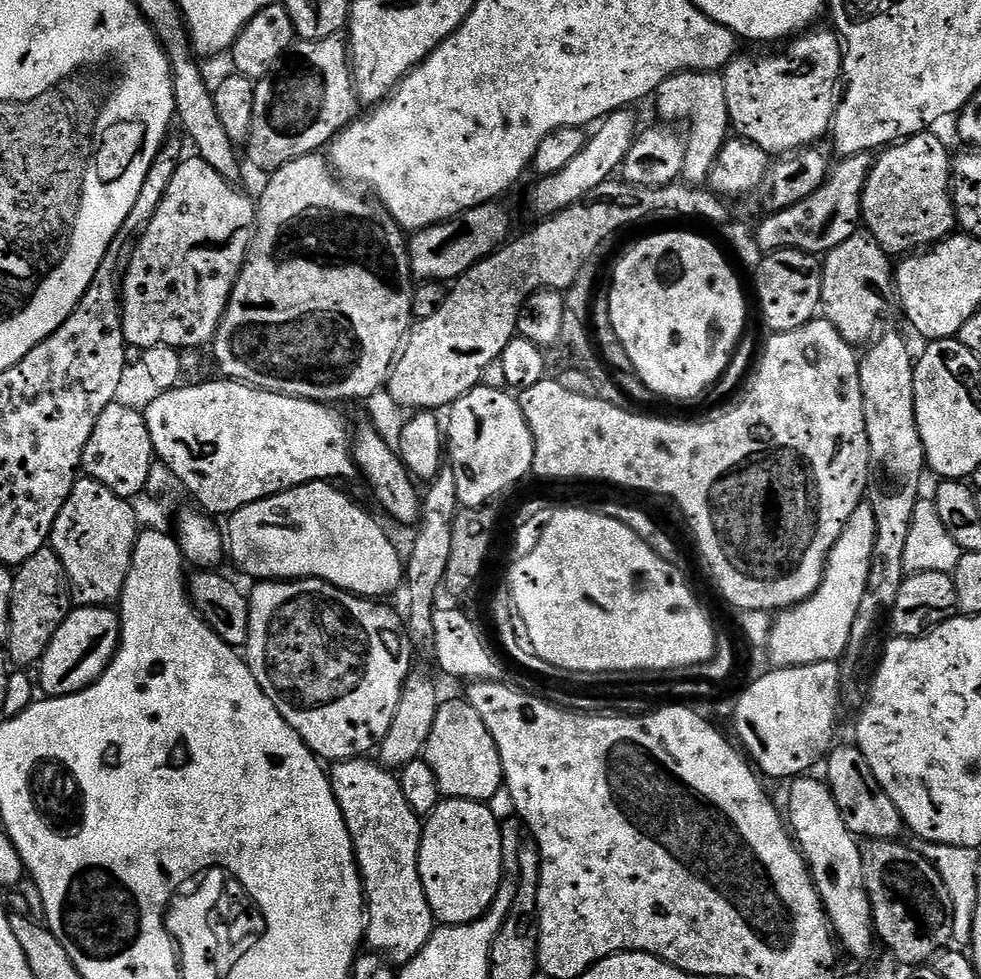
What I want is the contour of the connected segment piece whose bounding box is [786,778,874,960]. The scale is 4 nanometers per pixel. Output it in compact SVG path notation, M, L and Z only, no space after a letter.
M796 778L791 781L792 789L788 792L788 812L786 808L786 820L790 825L791 831L794 833L795 843L801 852L804 853L804 861L808 864L808 871L812 874L812 880L816 884L816 889L820 895L820 901L824 904L824 912L828 916L828 923L834 933L835 939L838 941L839 947L844 948L856 960L864 960L872 952L872 940L874 941L874 929L872 927L872 907L868 901L868 891L864 888L864 875L862 874L862 858L860 857L860 844L857 837L853 836L850 830L846 830L846 822L842 822L842 814L838 810L838 806L834 802L832 792L828 788L827 783L823 779L808 780L812 778Z

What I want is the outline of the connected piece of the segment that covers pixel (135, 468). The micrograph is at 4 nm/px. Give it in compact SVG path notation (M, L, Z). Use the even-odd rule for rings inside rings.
M113 402L106 406L106 410L102 410L102 414L98 414L98 422L94 422L94 434L90 434L90 442L86 442L86 450L82 454L82 472L87 479L131 501L132 496L146 489L154 453L143 411L139 407L131 408L128 404L120 403Z

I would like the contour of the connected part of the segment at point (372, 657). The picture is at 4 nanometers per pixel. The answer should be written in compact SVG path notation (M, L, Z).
M266 580L255 585L257 588L250 592L248 605L250 606L250 634L246 645L246 659L258 686L274 702L278 714L286 718L293 730L303 738L305 744L316 753L324 762L339 762L341 760L355 760L377 747L390 730L394 720L395 711L398 710L400 694L404 688L404 682L409 673L413 671L412 656L414 649L412 641L408 638L405 621L396 612L387 608L387 603L377 602L372 598L355 596L353 592L347 592L336 588L326 580Z

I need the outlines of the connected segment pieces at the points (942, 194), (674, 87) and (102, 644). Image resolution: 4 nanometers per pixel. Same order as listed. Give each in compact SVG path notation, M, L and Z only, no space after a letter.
M929 130L920 132L917 136L909 136L903 142L897 142L881 151L875 157L872 169L870 170L870 178L866 178L866 186L864 193L860 199L860 215L862 217L863 227L871 234L873 238L882 246L882 250L888 253L889 257L900 258L905 254L915 253L917 250L927 249L929 246L939 244L941 240L948 239L957 231L956 223L956 203L952 201L952 178L954 175L954 160L950 155L948 157L948 148L935 136L935 131Z
M679 72L654 93L656 108L660 111L661 121L685 120L689 124L688 136L684 140L683 179L693 186L707 181L710 170L722 150L724 141L730 136L730 121L726 110L726 86L720 72Z
M76 606L69 612L66 622L58 626L58 634L50 642L40 660L38 688L45 697L69 696L89 688L116 656L120 644L120 618L108 606Z

